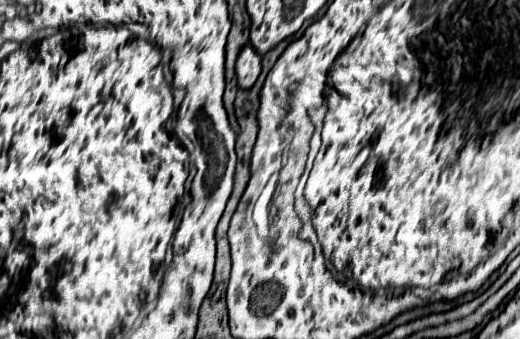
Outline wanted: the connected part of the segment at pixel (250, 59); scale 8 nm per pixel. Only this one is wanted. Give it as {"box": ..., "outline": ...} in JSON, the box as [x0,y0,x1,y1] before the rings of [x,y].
{"box":[235,44,261,88],"outline":[[[245,44],[239,50],[235,62],[235,74],[241,88],[251,88],[257,76],[261,74],[261,54],[257,54],[257,50],[251,44]]]}

